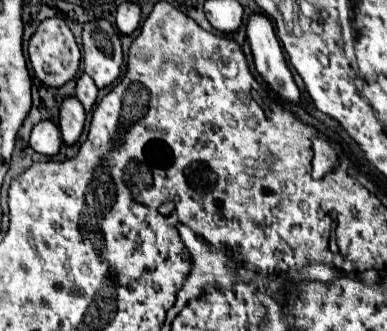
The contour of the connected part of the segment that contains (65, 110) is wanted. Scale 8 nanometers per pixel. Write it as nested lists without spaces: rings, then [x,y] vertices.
[[[74,96],[66,98],[60,108],[60,132],[66,146],[72,146],[78,142],[84,130],[84,120],[86,120],[86,114],[82,104]]]

